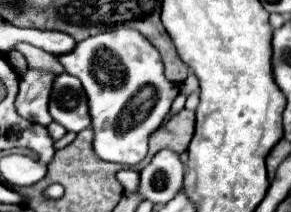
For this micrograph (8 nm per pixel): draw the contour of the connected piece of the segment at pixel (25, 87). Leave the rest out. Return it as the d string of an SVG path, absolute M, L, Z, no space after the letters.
M28 70L20 78L16 110L22 118L28 118L30 122L36 122L42 126L48 126L52 122L48 114L48 98L50 98L50 88L54 78L56 78L54 74L36 72L36 70Z

